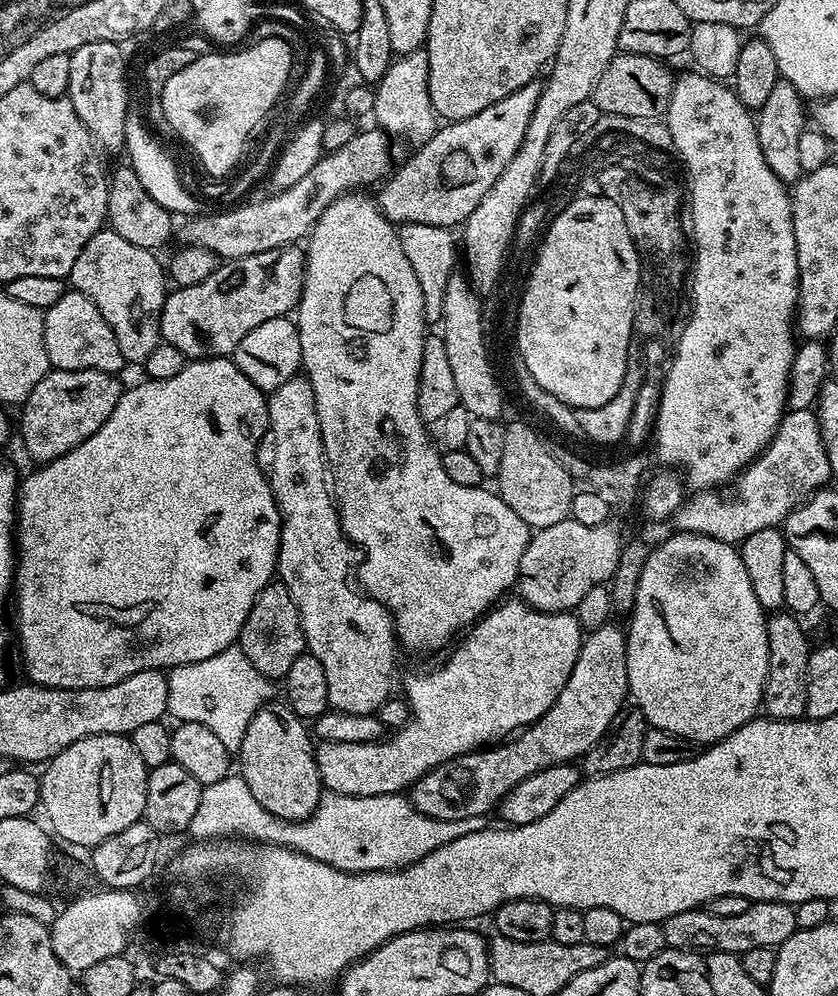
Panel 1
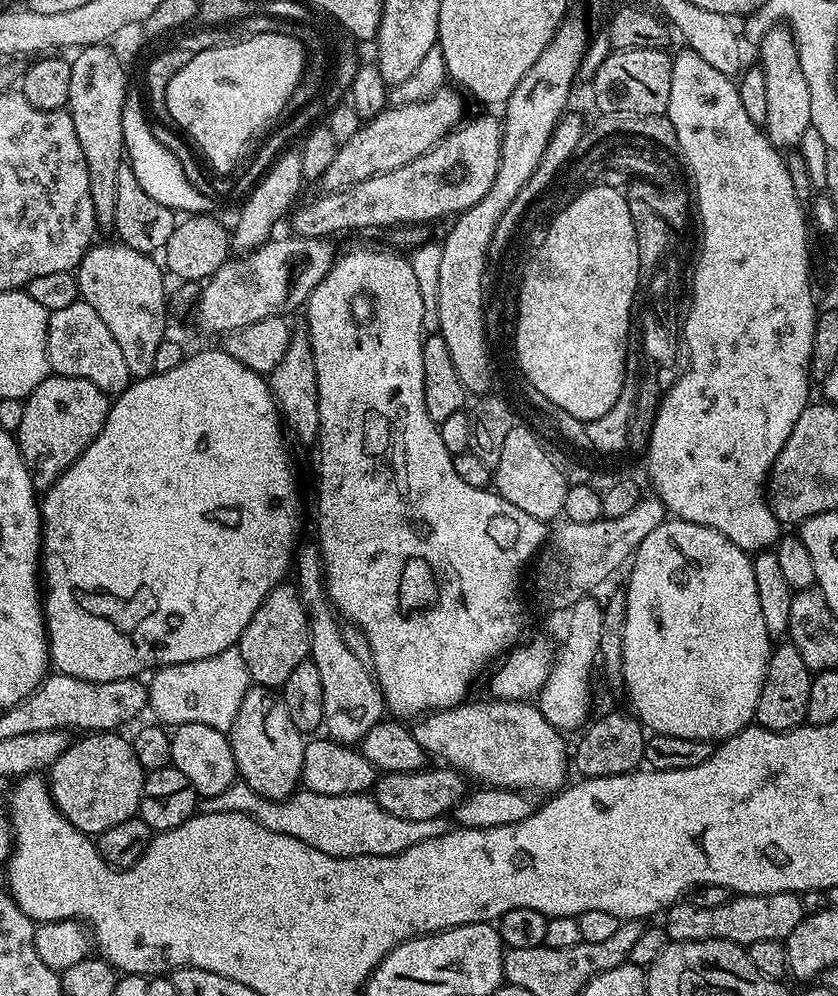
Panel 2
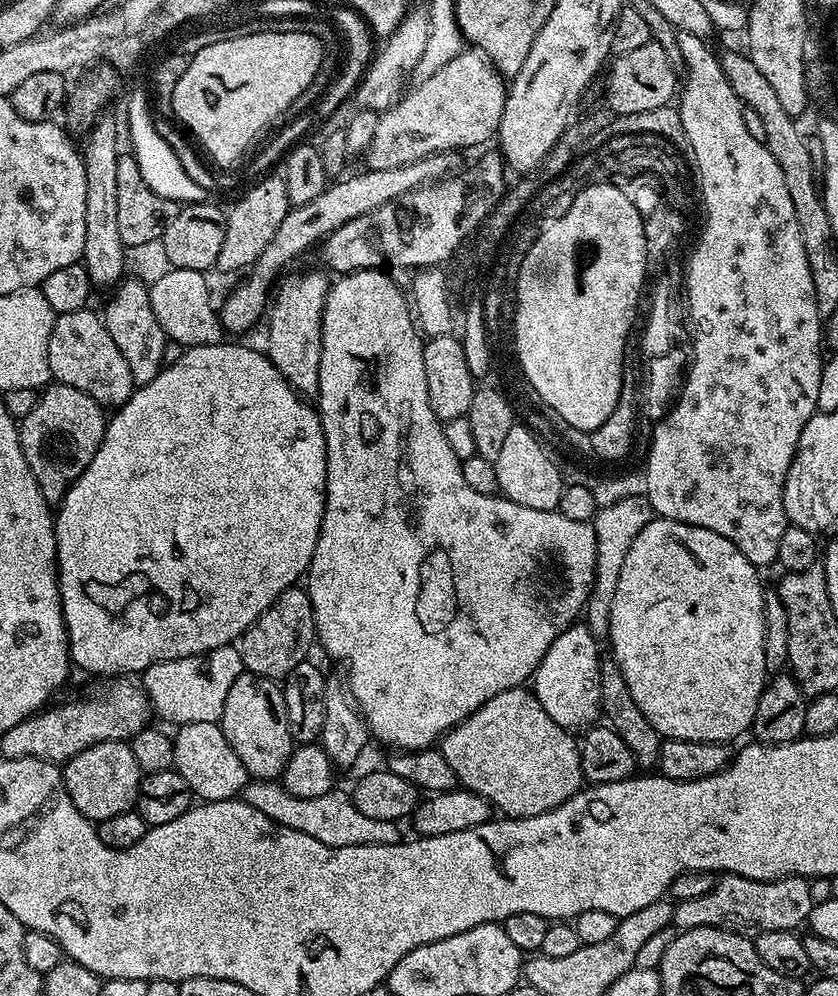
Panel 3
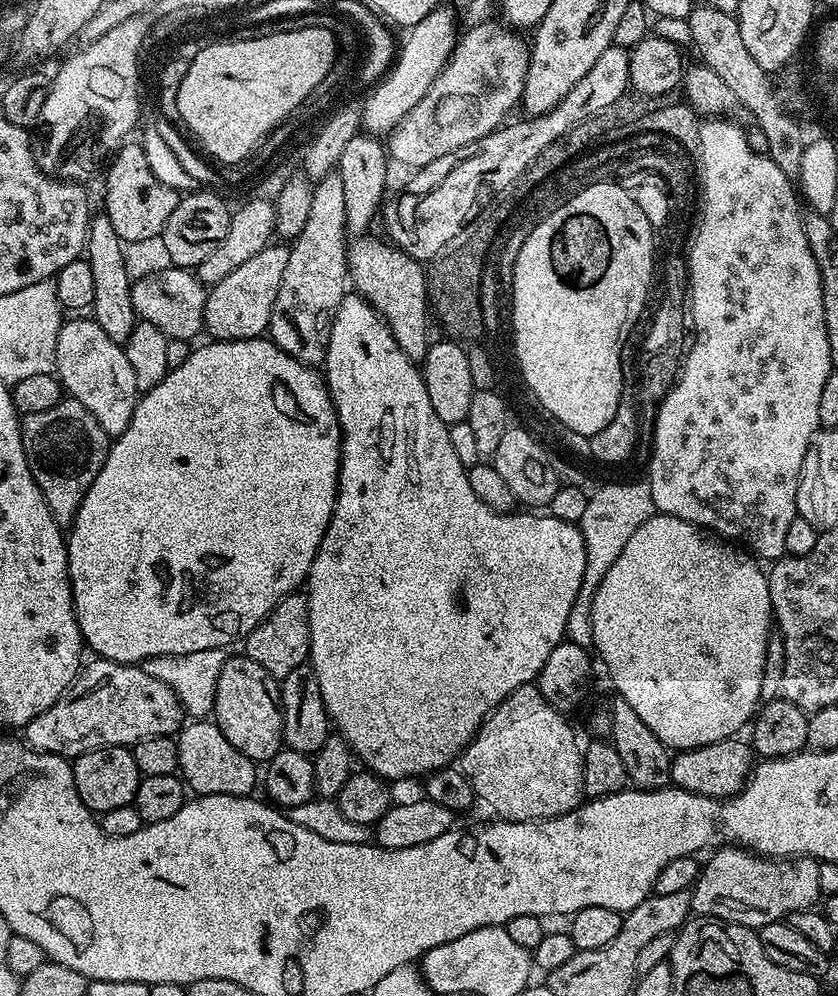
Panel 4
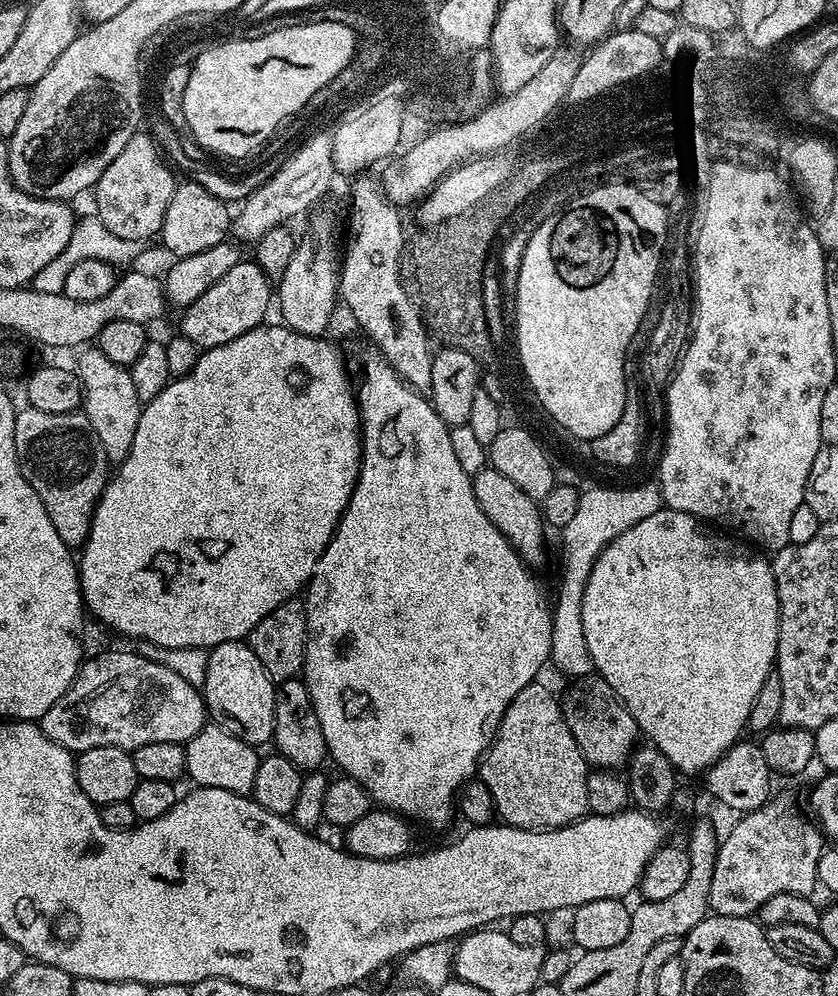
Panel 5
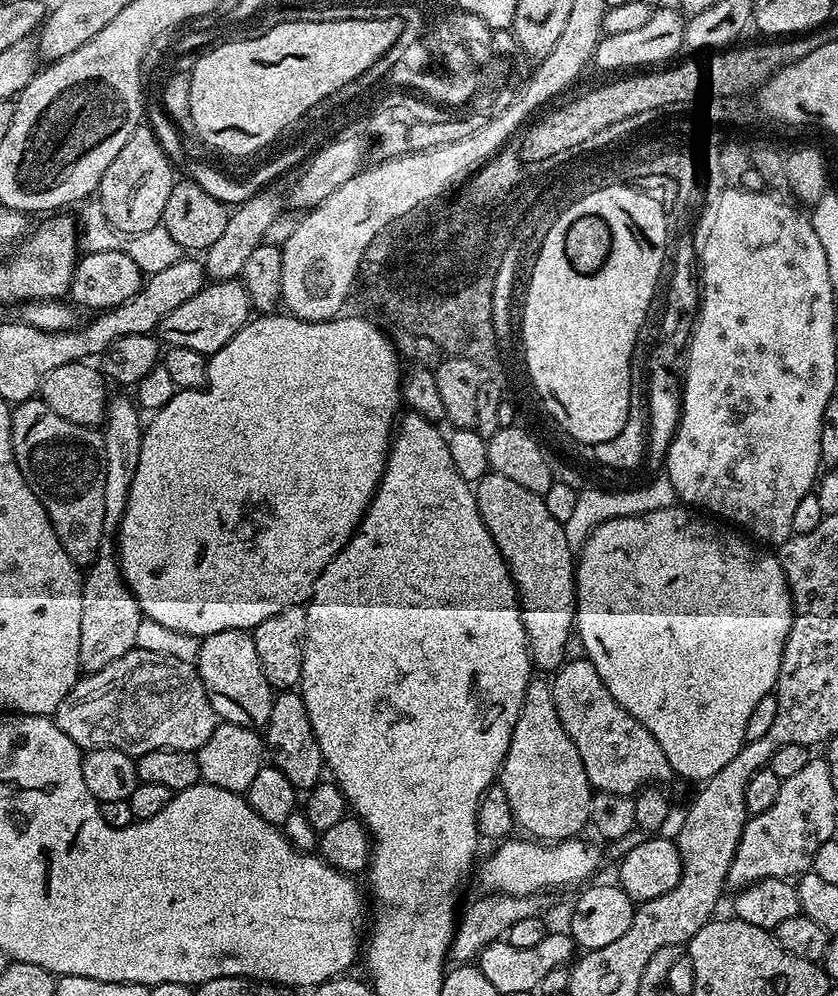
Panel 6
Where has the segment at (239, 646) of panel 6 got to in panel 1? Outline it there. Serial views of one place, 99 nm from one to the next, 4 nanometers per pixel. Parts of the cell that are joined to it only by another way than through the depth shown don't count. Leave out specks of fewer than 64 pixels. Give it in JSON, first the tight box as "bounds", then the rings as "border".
{"bounds":[238,703,322,820],"border":[[[276,703],[262,705],[258,714],[254,714],[254,718],[250,720],[250,726],[246,728],[246,738],[242,738],[238,753],[238,774],[244,779],[246,786],[250,786],[250,794],[254,794],[254,798],[258,798],[258,802],[270,814],[280,820],[307,820],[310,814],[314,814],[322,791],[314,740],[310,735],[309,725],[294,715],[287,703]]]}

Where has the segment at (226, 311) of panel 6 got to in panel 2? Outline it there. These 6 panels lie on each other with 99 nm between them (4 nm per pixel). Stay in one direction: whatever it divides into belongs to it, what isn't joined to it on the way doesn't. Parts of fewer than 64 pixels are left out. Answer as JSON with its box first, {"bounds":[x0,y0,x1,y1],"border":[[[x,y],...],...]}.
{"bounds":[290,117,504,238],"border":[[[497,117],[470,120],[453,128],[429,152],[414,158],[414,162],[406,162],[406,166],[398,166],[398,170],[386,174],[374,174],[374,178],[366,178],[366,182],[343,188],[341,192],[324,192],[313,204],[297,207],[290,216],[291,231],[306,238],[332,238],[335,232],[347,228],[391,230],[397,226],[428,226],[431,220],[443,216],[455,218],[473,208],[494,186],[504,129]]]}

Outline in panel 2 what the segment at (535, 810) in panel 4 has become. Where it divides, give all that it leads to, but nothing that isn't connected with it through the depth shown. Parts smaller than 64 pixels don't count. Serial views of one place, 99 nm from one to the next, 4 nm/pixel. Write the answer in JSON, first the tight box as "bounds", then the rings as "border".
{"bounds":[411,698,570,794],"border":[[[487,698],[478,704],[473,702],[465,702],[456,705],[455,708],[442,708],[433,710],[417,719],[411,725],[414,738],[418,738],[418,746],[422,746],[422,750],[427,752],[429,757],[438,759],[437,761],[443,762],[447,767],[456,769],[457,772],[463,774],[465,777],[480,780],[481,785],[490,788],[515,788],[517,792],[527,792],[529,794],[537,794],[536,792],[548,792],[544,794],[555,794],[565,787],[566,781],[564,779],[568,776],[568,768],[570,772],[570,748],[564,745],[565,737],[562,735],[559,728],[550,726],[550,722],[546,722],[546,718],[540,712],[539,707],[535,703],[525,702],[522,700],[498,700],[495,698]]]}

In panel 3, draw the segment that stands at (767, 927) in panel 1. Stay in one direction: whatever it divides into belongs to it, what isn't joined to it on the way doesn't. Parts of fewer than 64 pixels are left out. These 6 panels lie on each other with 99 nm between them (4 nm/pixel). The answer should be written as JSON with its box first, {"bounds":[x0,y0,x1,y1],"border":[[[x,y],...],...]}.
{"bounds":[672,874,813,934],"border":[[[724,874],[717,879],[714,890],[710,890],[706,894],[702,894],[702,898],[679,901],[672,910],[672,924],[680,930],[686,928],[726,928],[730,932],[742,932],[745,934],[755,934],[757,932],[765,932],[766,930],[786,930],[787,932],[790,932],[799,929],[799,924],[803,925],[805,921],[807,921],[812,906],[813,903],[810,898],[810,886],[808,885],[808,880],[803,876],[783,876],[781,880],[751,880],[750,878]]]}

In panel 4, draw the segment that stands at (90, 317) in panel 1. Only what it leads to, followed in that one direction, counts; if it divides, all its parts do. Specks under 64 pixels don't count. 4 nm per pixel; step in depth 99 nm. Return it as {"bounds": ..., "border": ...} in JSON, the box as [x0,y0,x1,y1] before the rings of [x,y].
{"bounds":[55,318,138,438],"border":[[[94,318],[87,319],[63,321],[57,336],[55,375],[63,391],[71,399],[82,402],[82,406],[94,414],[104,433],[115,438],[130,426],[130,418],[134,418],[138,399],[134,370],[130,370],[130,362],[126,362],[123,347],[107,337]]]}

